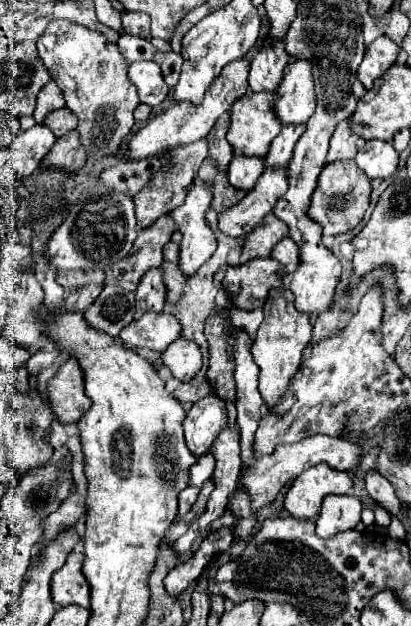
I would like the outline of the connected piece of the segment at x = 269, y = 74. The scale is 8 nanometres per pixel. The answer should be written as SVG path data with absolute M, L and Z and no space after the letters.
M262 43L258 55L252 59L252 69L250 69L250 87L254 93L270 91L274 93L284 77L284 67L288 65L290 55L284 47L284 43Z

